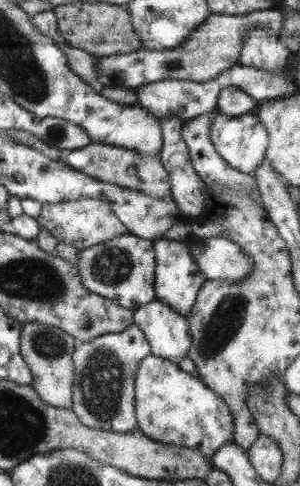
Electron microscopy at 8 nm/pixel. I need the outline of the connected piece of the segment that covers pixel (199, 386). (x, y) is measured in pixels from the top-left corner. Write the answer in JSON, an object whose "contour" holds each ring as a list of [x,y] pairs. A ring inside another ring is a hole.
{"contour":[[[152,354],[141,360],[136,371],[135,415],[137,428],[142,435],[157,443],[195,448],[210,460],[216,454],[217,449],[235,442],[234,419],[224,399],[207,388],[198,377],[184,372],[177,363]]]}

